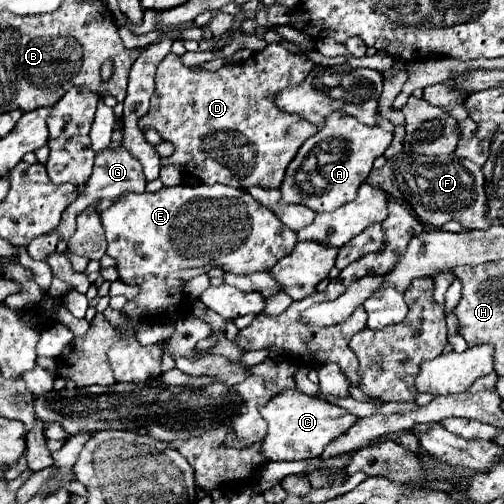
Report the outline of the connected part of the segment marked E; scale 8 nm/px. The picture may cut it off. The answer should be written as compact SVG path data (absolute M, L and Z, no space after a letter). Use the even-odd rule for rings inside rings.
M198 185L198 187L164 187L158 193L126 193L110 209L102 213L102 225L108 239L108 255L116 259L116 269L122 283L140 287L136 299L128 301L122 307L122 313L128 317L128 323L120 329L122 339L134 341L136 327L154 315L168 315L170 309L178 311L184 307L182 289L186 281L196 275L208 273L218 267L222 271L248 275L256 271L270 271L282 255L288 255L298 243L296 233L288 227L282 227L282 221L262 203L252 199L246 189L230 185Z

